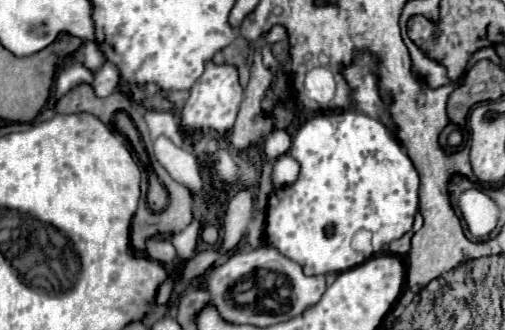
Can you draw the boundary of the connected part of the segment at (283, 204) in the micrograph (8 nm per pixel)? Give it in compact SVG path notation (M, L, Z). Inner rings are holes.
M354 109L320 113L298 129L292 139L290 155L300 163L300 177L294 185L278 189L276 193L272 191L268 199L264 239L282 255L300 263L306 275L340 273L360 265L362 253L356 253L350 247L350 239L358 229L368 229L374 233L374 253L412 229L418 209L418 173L400 141L382 121ZM328 225L334 227L332 237L326 235Z

